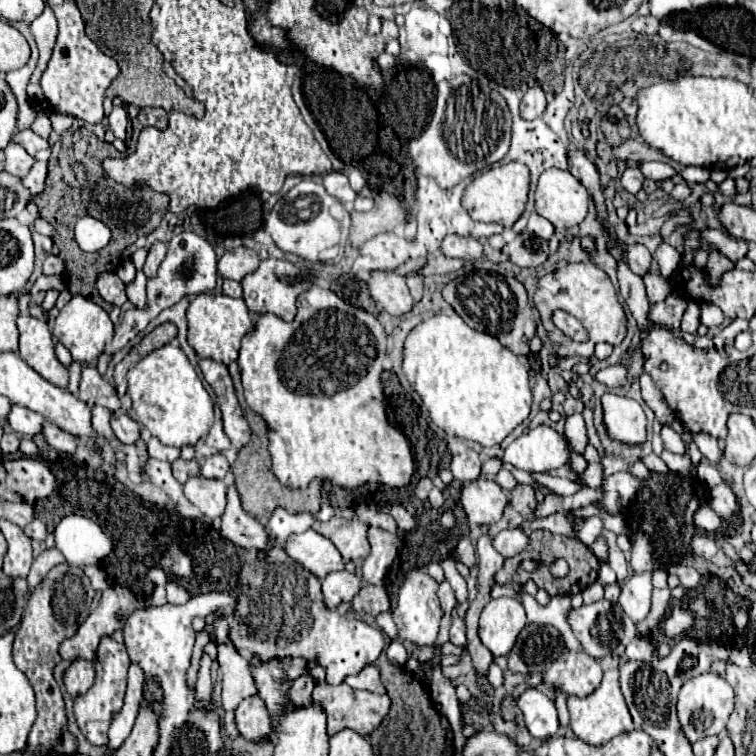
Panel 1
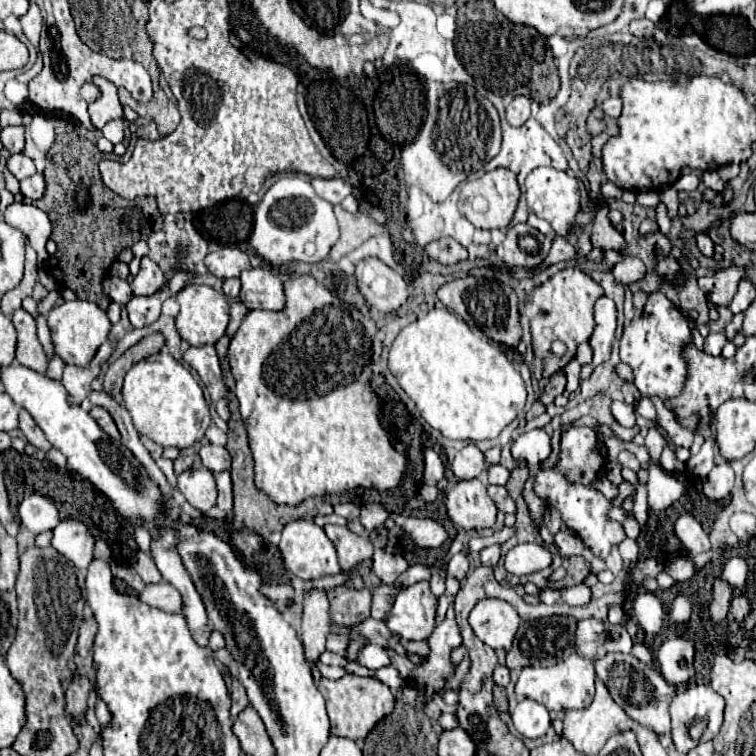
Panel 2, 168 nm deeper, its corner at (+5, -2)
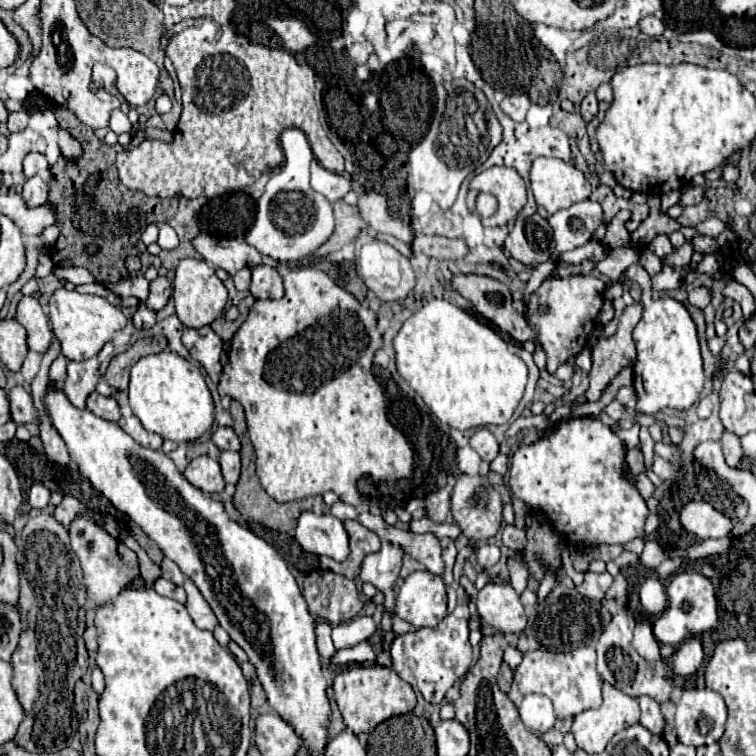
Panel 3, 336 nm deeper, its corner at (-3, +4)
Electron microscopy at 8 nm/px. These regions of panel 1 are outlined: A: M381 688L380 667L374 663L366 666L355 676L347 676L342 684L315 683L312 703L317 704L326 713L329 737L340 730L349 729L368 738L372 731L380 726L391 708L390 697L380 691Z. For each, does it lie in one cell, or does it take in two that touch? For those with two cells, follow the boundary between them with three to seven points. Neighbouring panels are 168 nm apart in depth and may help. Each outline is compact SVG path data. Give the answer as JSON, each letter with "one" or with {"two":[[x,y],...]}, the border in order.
{"A":{"two":[[345,683],[354,688],[368,689],[374,692],[380,691]]}}

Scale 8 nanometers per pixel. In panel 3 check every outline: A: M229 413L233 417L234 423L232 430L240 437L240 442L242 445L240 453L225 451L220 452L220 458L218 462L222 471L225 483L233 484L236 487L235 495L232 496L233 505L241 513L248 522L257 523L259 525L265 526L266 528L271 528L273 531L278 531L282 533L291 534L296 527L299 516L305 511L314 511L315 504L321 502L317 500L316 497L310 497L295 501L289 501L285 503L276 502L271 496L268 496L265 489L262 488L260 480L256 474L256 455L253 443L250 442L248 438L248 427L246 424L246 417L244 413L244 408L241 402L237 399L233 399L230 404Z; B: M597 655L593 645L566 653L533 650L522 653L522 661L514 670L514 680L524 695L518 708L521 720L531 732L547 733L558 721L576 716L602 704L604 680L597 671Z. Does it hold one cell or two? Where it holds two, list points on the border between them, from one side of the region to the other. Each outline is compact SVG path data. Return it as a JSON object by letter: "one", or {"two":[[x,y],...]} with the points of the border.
{"A":{"two":[[240,453],[241,468],[236,487]]},"B":{"two":[[524,695],[539,693],[546,696],[552,703],[555,717],[558,720]]}}

